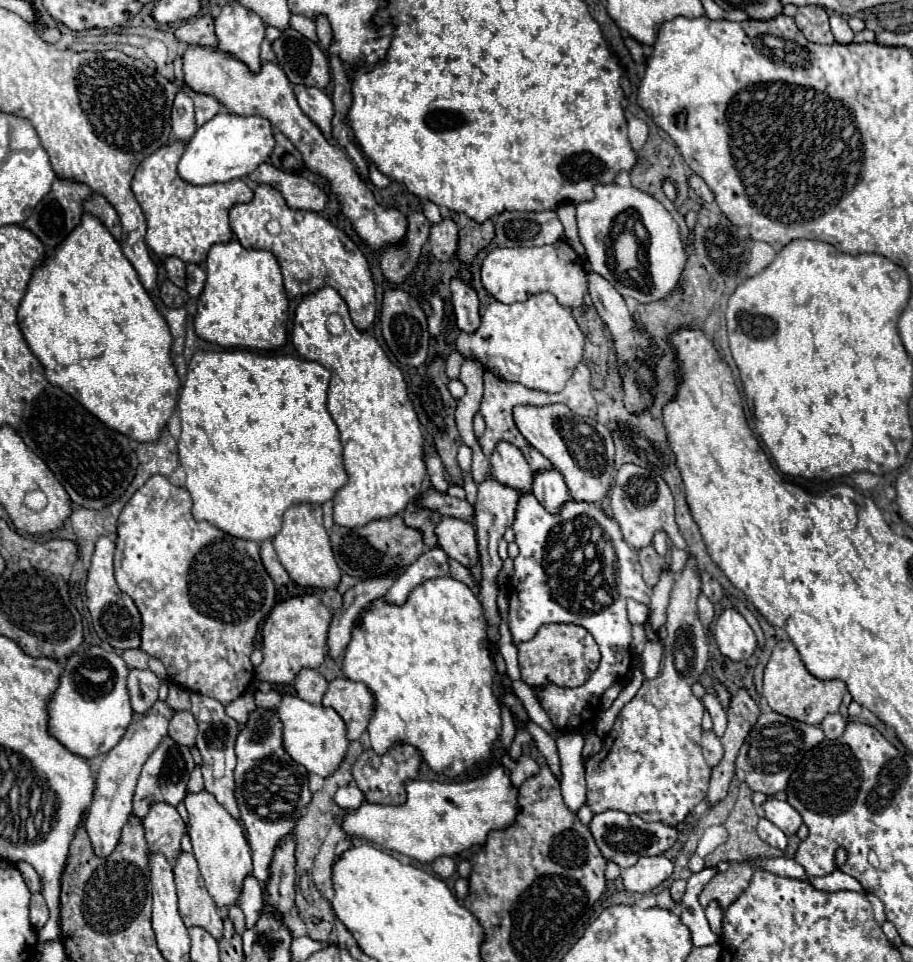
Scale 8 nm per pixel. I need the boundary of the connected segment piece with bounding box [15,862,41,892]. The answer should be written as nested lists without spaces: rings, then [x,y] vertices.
[[[17,862],[15,866],[21,870],[27,886],[29,886],[29,890],[31,892],[41,892],[41,880],[39,880],[37,872],[33,870],[33,866],[29,866],[29,862]]]

